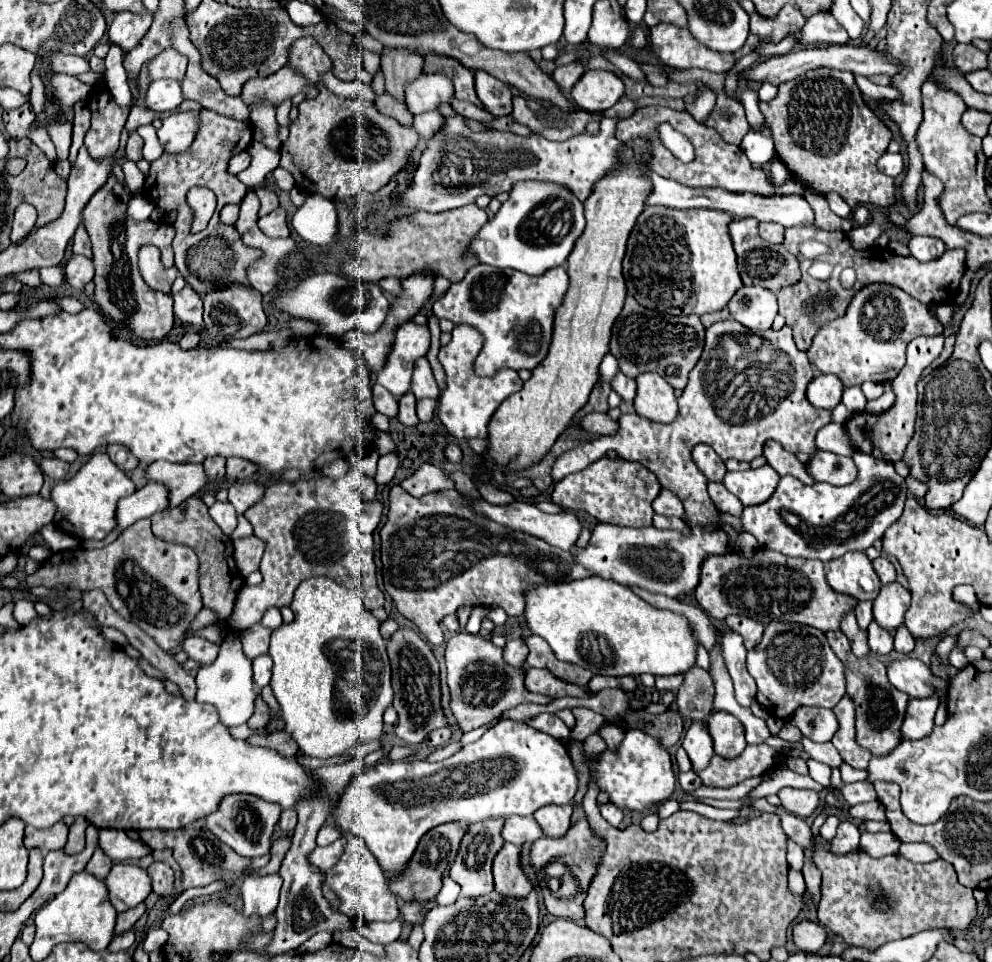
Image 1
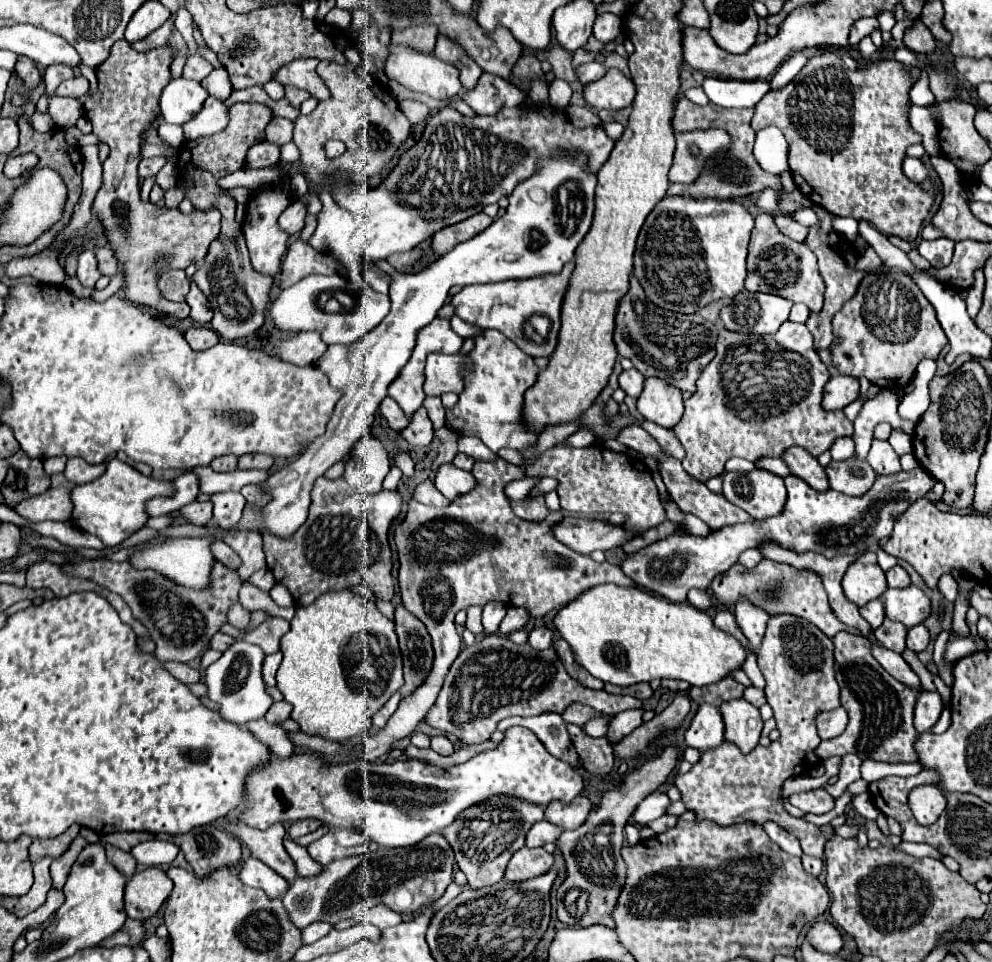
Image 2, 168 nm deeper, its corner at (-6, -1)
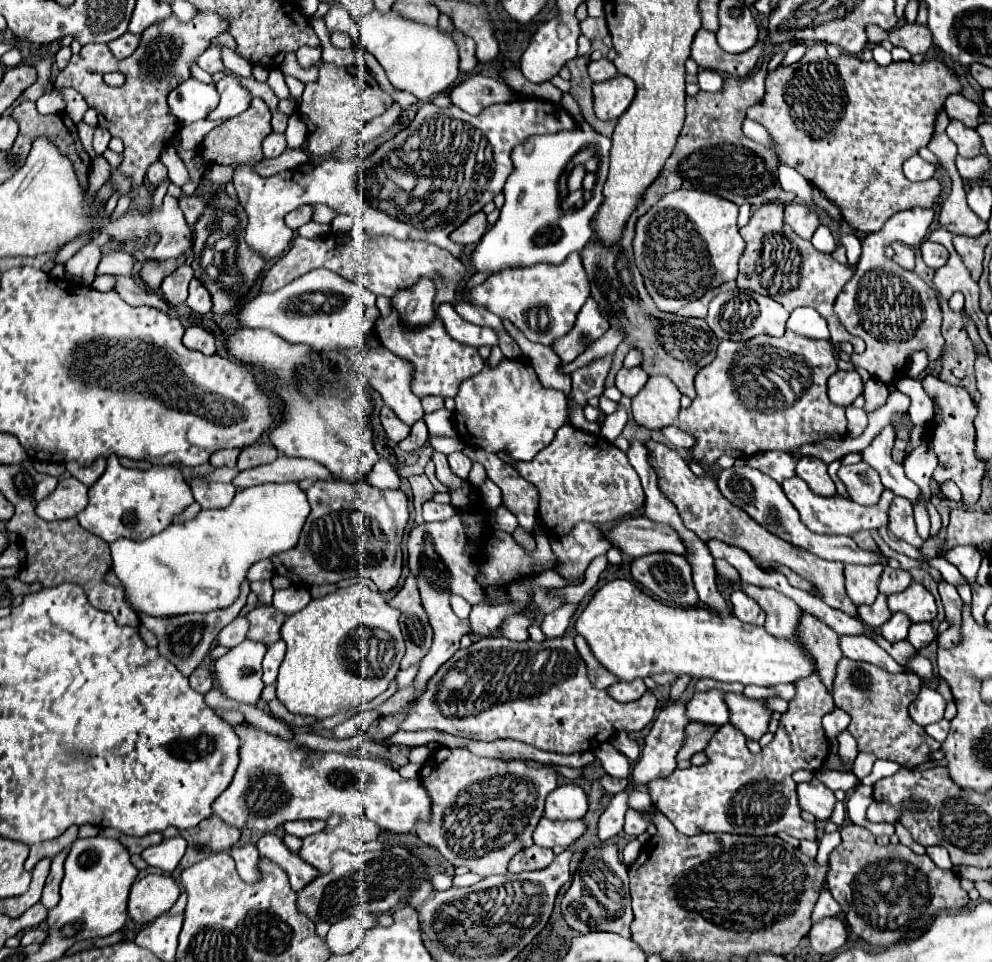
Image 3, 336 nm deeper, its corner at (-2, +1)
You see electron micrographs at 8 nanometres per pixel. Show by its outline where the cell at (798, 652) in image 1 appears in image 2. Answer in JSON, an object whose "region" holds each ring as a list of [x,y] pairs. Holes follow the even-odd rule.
{"region":[[[774,615],[768,621],[762,639],[758,667],[766,679],[766,699],[774,711],[780,739],[770,747],[758,745],[752,753],[742,755],[734,743],[722,743],[714,751],[700,757],[686,775],[676,775],[674,785],[682,793],[682,801],[690,811],[696,811],[698,821],[708,819],[718,825],[732,823],[764,823],[776,821],[780,827],[798,837],[806,855],[824,861],[824,835],[812,823],[788,815],[782,807],[778,789],[788,777],[802,775],[818,765],[814,749],[820,743],[814,717],[820,711],[840,707],[840,687],[834,671],[834,643],[812,623],[794,615]]]}

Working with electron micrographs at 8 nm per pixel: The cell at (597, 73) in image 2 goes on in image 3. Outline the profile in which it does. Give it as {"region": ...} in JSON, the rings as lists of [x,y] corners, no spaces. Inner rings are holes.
{"region":[[[608,59],[592,61],[590,67],[588,67],[588,73],[590,73],[590,79],[592,79],[592,81],[606,81],[606,79],[612,79],[612,77],[618,75],[614,63],[608,61]]]}

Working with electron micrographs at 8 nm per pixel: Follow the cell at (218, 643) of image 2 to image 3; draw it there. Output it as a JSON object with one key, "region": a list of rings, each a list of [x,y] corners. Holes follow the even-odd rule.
{"region":[[[238,615],[230,625],[226,625],[220,635],[218,635],[218,643],[224,647],[236,647],[238,643],[242,643],[246,639],[248,633],[248,621],[246,615]]]}

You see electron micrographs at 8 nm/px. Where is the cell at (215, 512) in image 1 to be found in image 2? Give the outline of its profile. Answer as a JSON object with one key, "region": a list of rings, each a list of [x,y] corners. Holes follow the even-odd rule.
{"region":[[[218,493],[210,501],[214,503],[214,521],[222,529],[234,529],[242,519],[246,499],[240,493]]]}

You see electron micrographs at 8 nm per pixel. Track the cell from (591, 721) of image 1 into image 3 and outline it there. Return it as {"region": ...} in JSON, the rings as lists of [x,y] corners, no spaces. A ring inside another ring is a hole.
{"region":[[[678,677],[674,683],[672,683],[672,687],[670,687],[670,699],[671,700],[679,700],[682,693],[684,693],[684,689],[688,687],[688,683],[690,683],[690,677]]]}

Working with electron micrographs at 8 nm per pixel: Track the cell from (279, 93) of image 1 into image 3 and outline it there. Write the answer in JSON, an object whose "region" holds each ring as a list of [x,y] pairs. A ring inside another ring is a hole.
{"region":[[[304,45],[302,49],[296,51],[296,55],[298,55],[298,63],[300,63],[302,67],[310,67],[310,65],[314,65],[314,63],[320,61],[320,57],[322,57],[322,47],[320,47],[320,45],[318,45],[318,47],[308,47],[308,45]]]}

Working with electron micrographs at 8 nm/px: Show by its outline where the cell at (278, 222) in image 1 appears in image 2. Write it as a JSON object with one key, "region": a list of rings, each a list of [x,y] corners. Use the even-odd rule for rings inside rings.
{"region":[[[294,199],[290,203],[290,207],[284,209],[284,213],[278,217],[278,225],[282,231],[294,235],[304,227],[304,217],[306,217],[306,209],[302,205],[300,199]]]}

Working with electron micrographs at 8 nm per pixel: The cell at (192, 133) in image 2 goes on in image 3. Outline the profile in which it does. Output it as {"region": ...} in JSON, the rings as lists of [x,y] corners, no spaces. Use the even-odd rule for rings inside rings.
{"region":[[[226,73],[224,79],[216,83],[216,89],[220,93],[220,103],[208,115],[208,119],[230,119],[250,107],[250,101],[252,101],[250,91],[242,87],[240,81],[234,79],[230,73]]]}

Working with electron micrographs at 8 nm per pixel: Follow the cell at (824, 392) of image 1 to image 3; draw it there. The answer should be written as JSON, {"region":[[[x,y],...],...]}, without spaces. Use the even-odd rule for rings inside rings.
{"region":[[[836,371],[828,379],[828,397],[834,405],[852,405],[852,401],[862,395],[864,381],[856,371]]]}

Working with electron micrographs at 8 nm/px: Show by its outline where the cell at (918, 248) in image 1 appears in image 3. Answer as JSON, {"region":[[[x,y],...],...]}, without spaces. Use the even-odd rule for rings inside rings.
{"region":[[[924,241],[920,251],[922,251],[922,259],[932,269],[940,269],[948,261],[948,249],[944,245],[938,245],[938,243],[932,243],[932,241]]]}

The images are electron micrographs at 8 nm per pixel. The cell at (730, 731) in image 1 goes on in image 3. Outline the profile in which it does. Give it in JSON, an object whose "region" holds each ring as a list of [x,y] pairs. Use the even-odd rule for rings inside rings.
{"region":[[[726,693],[726,705],[730,709],[730,723],[746,737],[758,741],[768,731],[774,711],[766,705],[766,701],[748,699],[742,693]]]}

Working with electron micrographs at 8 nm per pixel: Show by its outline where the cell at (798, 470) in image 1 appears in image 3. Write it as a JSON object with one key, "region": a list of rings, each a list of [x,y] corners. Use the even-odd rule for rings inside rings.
{"region":[[[802,457],[802,459],[798,459],[798,465],[796,465],[798,477],[804,479],[816,495],[832,497],[832,495],[836,495],[836,485],[830,479],[826,469],[828,469],[826,463],[820,459],[814,459],[814,457]]]}

